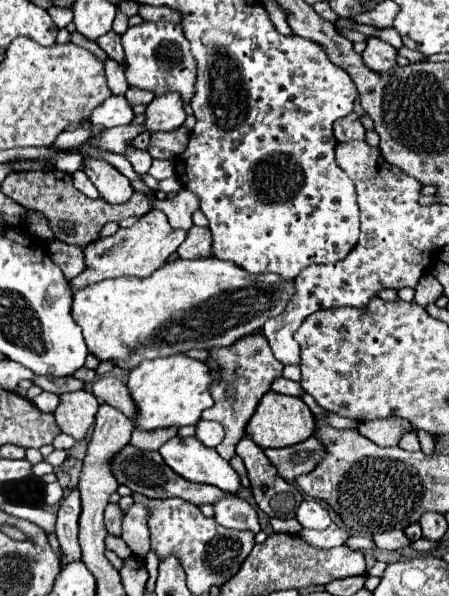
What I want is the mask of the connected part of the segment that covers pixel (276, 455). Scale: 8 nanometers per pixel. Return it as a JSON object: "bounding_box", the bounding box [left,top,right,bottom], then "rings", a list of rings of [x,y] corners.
{"bounding_box":[265,436,325,482],"rings":[[[311,436],[305,442],[295,444],[295,446],[265,450],[265,456],[277,468],[277,474],[283,480],[291,482],[297,476],[311,472],[311,468],[315,468],[315,464],[325,456],[325,448],[323,444],[315,442]]]}

